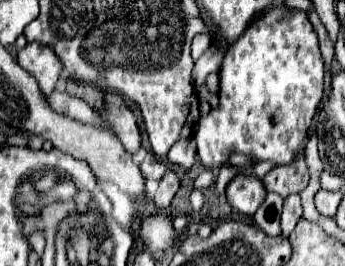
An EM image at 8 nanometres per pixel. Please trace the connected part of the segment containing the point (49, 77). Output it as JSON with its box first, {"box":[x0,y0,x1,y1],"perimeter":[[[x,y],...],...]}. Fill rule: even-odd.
{"box":[17,42,61,96],"perimeter":[[[29,42],[23,50],[17,54],[17,62],[21,68],[25,68],[29,74],[33,74],[41,86],[41,92],[49,96],[55,88],[55,82],[61,74],[61,60],[53,50],[41,42]]]}

